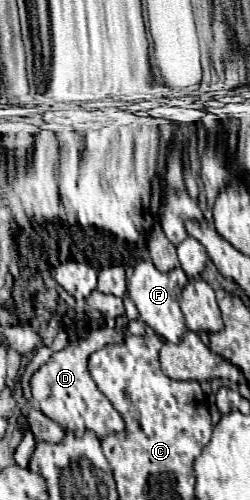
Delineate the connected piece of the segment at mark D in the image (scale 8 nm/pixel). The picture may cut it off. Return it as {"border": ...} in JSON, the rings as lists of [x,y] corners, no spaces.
{"border":[[[99,328],[91,330],[85,338],[79,338],[75,342],[69,342],[63,350],[55,352],[43,366],[39,366],[33,376],[31,376],[31,394],[33,394],[33,404],[61,424],[67,430],[73,430],[75,434],[83,434],[83,430],[93,430],[99,438],[111,434],[111,432],[121,432],[123,430],[123,420],[119,412],[111,406],[105,394],[99,392],[95,380],[89,374],[87,360],[93,352],[103,348],[103,344],[119,340],[121,332],[115,328]]]}

